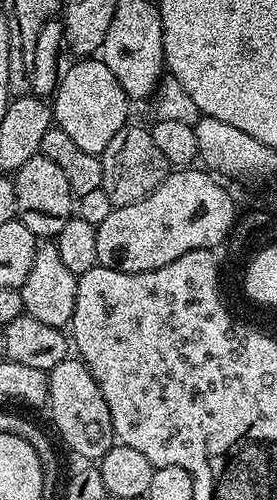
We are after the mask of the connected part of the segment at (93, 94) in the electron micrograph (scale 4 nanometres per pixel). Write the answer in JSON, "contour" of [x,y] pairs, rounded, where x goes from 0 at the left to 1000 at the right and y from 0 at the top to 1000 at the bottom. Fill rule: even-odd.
{"contour":[[[296,114],[253,136],[220,144],[209,160],[209,180],[188,192],[188,220],[195,246],[245,274],[260,274],[271,290],[289,290],[303,306],[365,312],[375,298],[390,298],[390,282],[433,266],[433,258],[458,252],[477,202],[433,178],[433,162],[404,154],[404,138],[375,130],[365,116]]]}

